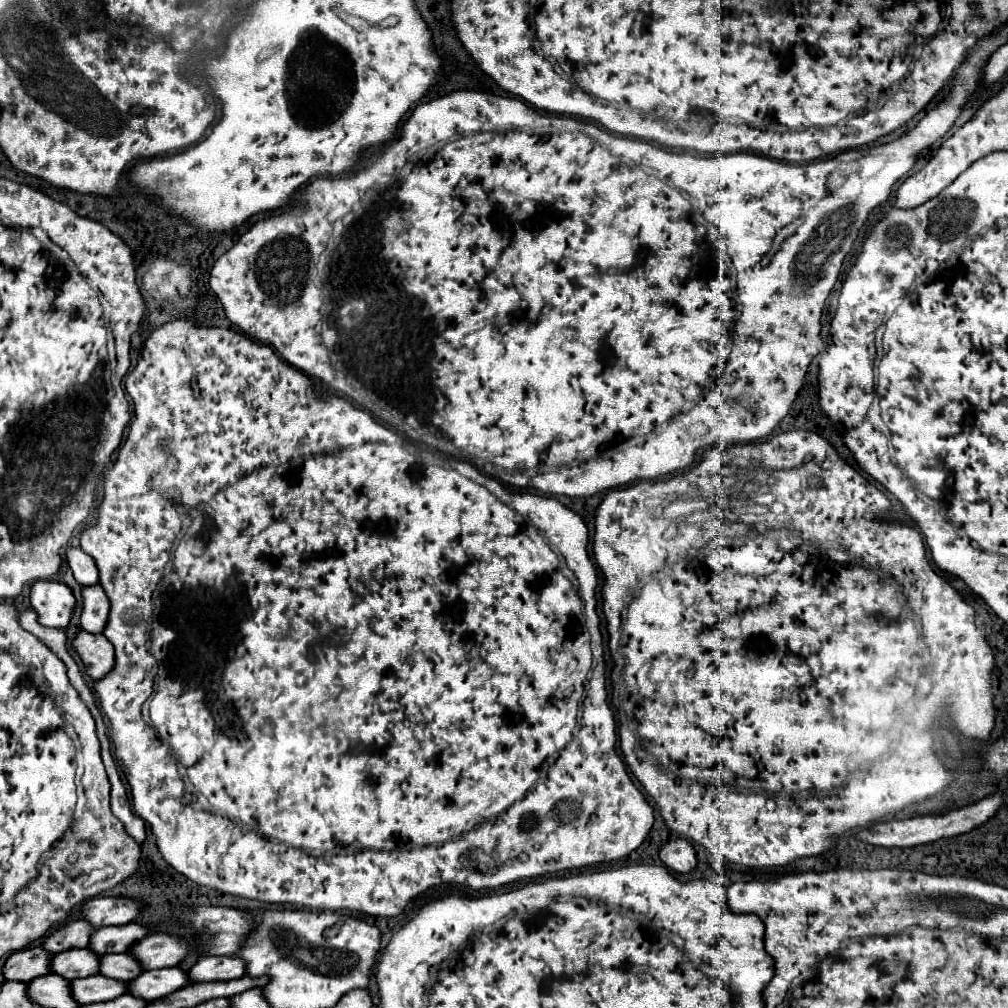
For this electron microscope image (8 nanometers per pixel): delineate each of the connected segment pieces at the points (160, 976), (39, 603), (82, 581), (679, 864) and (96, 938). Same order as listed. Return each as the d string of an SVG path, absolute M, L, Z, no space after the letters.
M167 967L167 969L143 971L127 985L131 985L131 993L135 993L135 997L143 997L143 1001L149 1003L185 987L187 983L189 983L187 973L183 973L177 967Z
M35 581L29 599L31 607L37 611L37 621L43 627L65 629L69 625L75 597L67 585L57 581Z
M69 547L67 549L67 563L73 571L73 577L79 585L95 585L99 583L95 559L91 559L83 549Z
M671 839L671 841L667 841L661 847L659 857L665 863L665 867L675 871L675 873L689 873L697 865L695 849L685 839Z
M129 923L129 925L119 925L119 927L101 927L91 933L91 941L87 949L105 955L105 953L125 953L133 943L143 939L149 931L141 925Z

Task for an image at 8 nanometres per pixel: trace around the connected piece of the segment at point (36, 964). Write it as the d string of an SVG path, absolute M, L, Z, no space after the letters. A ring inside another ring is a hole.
M33 945L23 951L15 951L13 955L7 957L3 965L3 977L7 981L29 983L31 979L49 973L49 959L51 953L47 953L39 945Z

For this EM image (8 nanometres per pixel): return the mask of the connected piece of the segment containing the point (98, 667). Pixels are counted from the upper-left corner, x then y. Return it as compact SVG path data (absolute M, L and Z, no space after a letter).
M81 629L73 639L73 649L81 657L85 673L91 679L101 679L103 675L107 675L111 671L113 649L101 633L93 635L93 633L87 633Z

